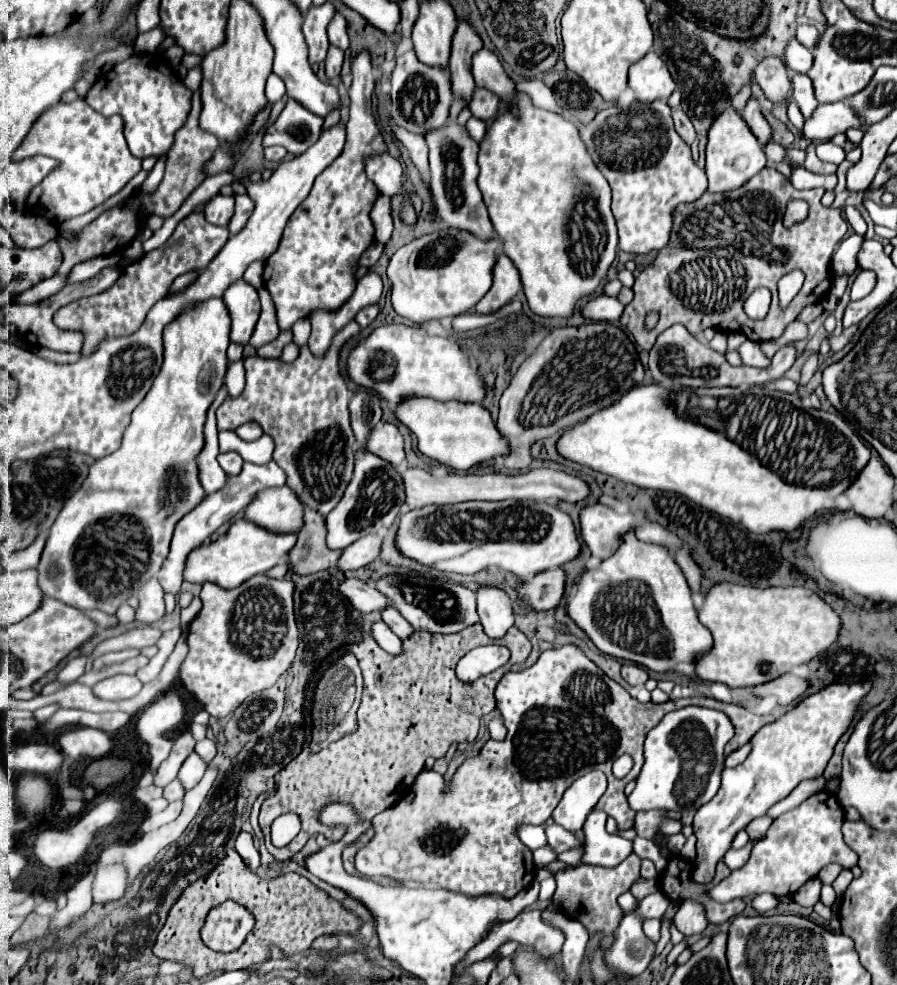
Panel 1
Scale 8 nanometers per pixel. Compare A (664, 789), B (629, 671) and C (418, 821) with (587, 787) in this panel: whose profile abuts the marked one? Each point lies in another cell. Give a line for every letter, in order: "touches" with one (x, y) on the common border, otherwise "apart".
A: apart
B: apart
C: touches (579, 777)

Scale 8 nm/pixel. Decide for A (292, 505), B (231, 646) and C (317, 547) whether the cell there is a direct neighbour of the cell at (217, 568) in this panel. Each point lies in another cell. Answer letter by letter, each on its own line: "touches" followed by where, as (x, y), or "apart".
A: touches (265, 527)
B: touches (236, 586)
C: touches (293, 546)

